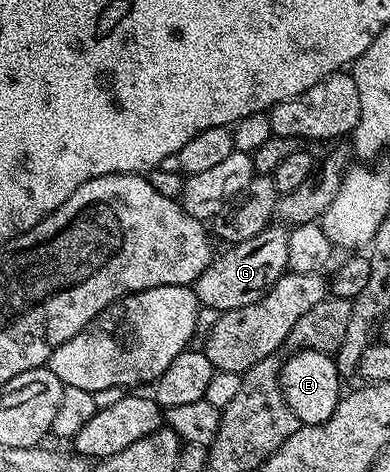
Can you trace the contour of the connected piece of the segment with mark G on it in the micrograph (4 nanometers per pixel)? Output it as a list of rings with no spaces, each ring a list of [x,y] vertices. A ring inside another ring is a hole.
[[[272,224],[263,230],[253,240],[236,242],[223,255],[212,257],[211,263],[201,272],[199,279],[193,283],[193,289],[200,307],[208,306],[220,312],[233,308],[245,308],[245,304],[253,304],[266,290],[277,284],[281,275],[288,273],[287,261],[289,260],[289,233],[282,225]]]

